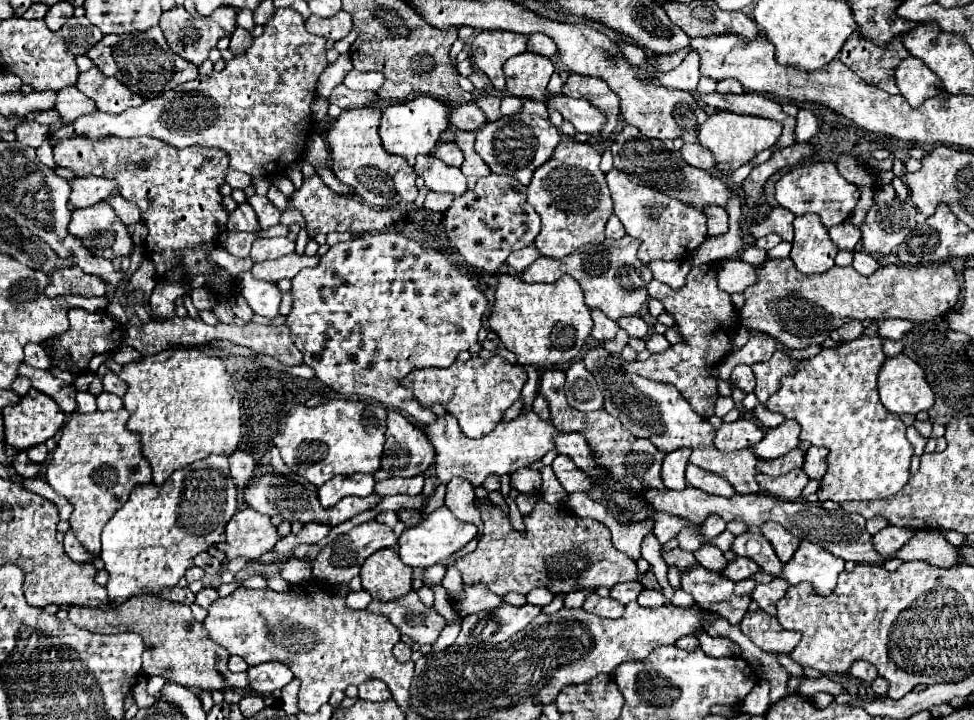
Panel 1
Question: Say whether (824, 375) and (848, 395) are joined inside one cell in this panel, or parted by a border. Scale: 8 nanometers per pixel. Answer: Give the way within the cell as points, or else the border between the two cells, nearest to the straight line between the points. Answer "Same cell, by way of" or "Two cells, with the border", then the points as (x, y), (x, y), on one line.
Same cell, by way of (839, 383)

